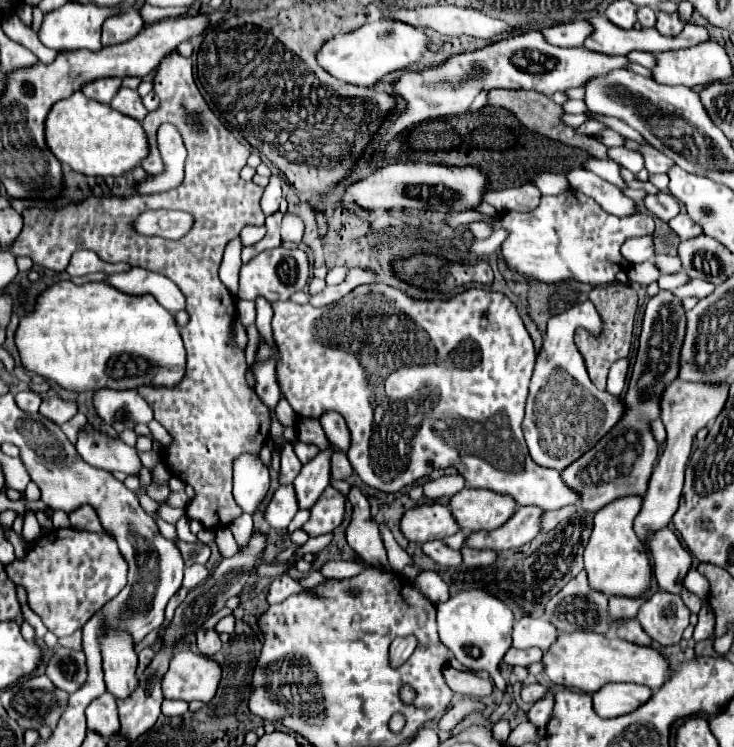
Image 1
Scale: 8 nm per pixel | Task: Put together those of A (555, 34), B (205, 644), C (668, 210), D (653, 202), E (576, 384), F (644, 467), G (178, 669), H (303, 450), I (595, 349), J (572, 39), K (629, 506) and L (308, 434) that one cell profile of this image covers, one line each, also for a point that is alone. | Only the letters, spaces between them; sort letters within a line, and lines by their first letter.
A J
B
C D
E
F
G
H
I
K
L

